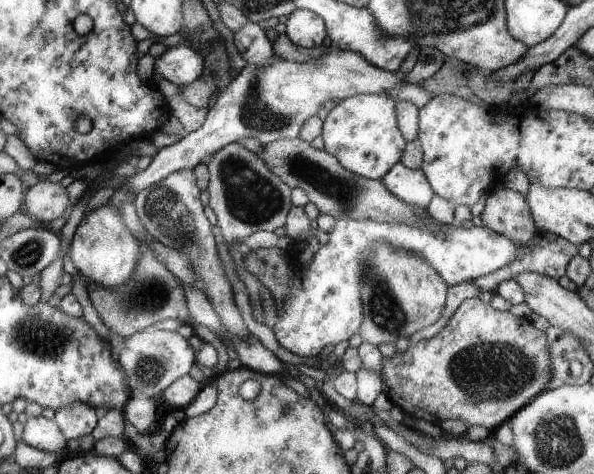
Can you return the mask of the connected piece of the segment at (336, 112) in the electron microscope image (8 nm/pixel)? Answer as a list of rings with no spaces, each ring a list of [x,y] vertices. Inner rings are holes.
[[[359,94],[342,99],[323,121],[321,137],[326,152],[333,154],[352,173],[367,179],[384,179],[404,156],[408,141],[397,123],[397,99],[392,94]]]

